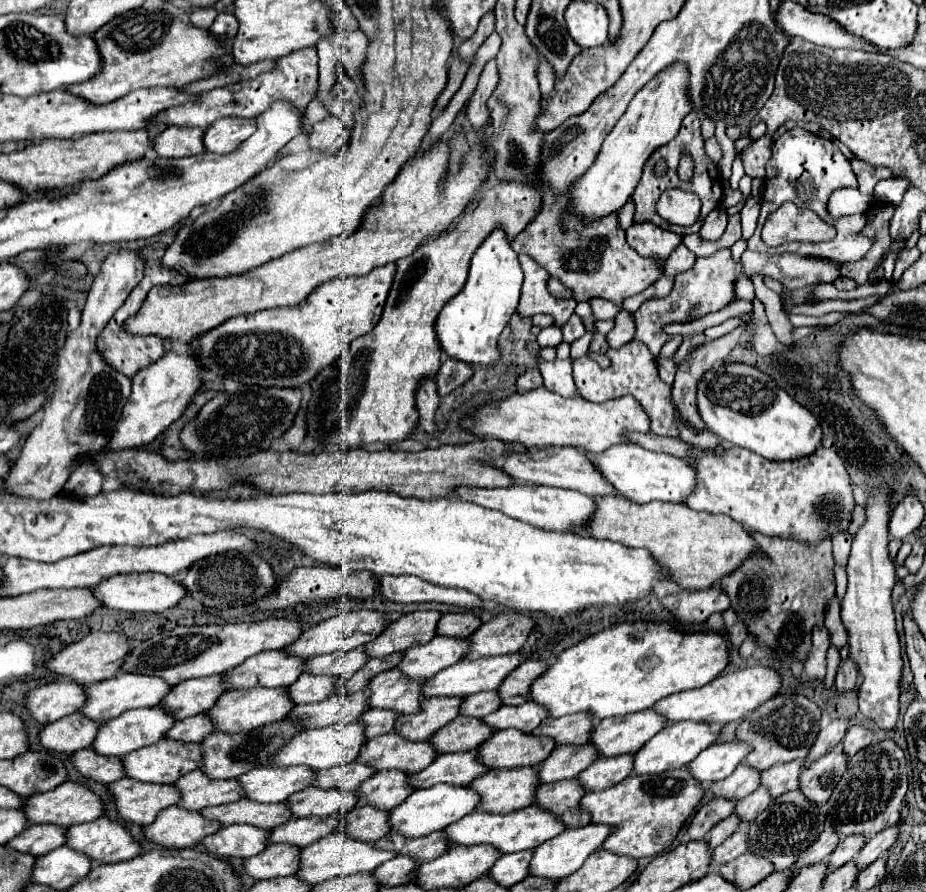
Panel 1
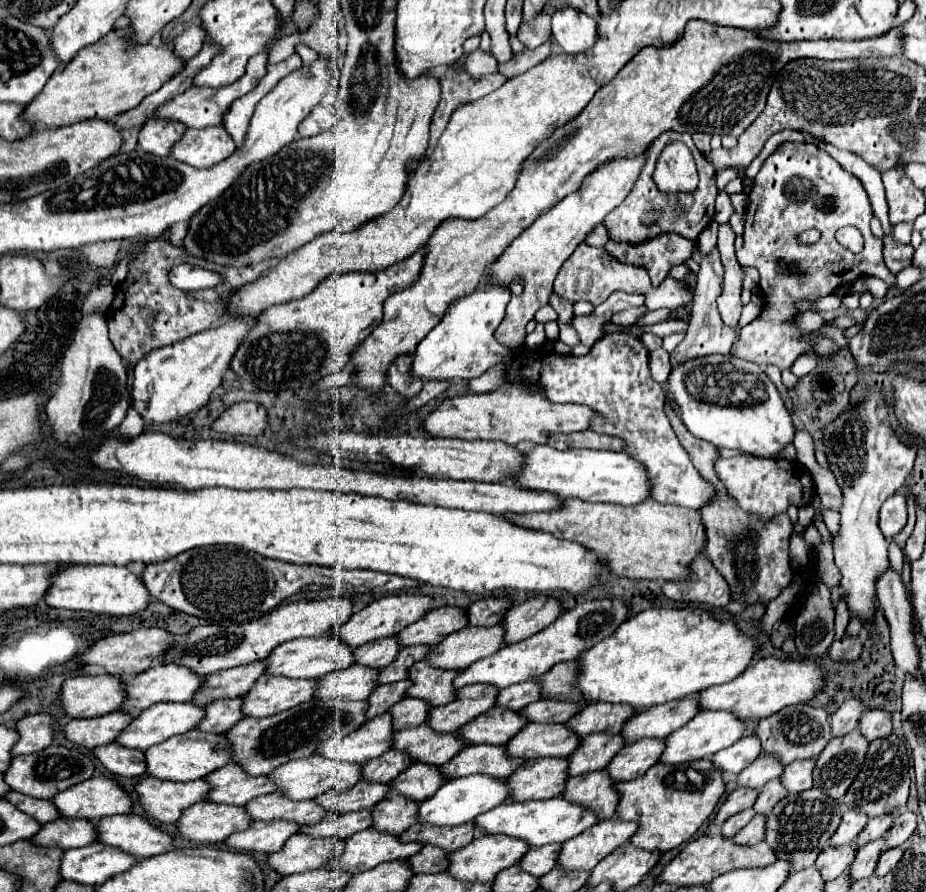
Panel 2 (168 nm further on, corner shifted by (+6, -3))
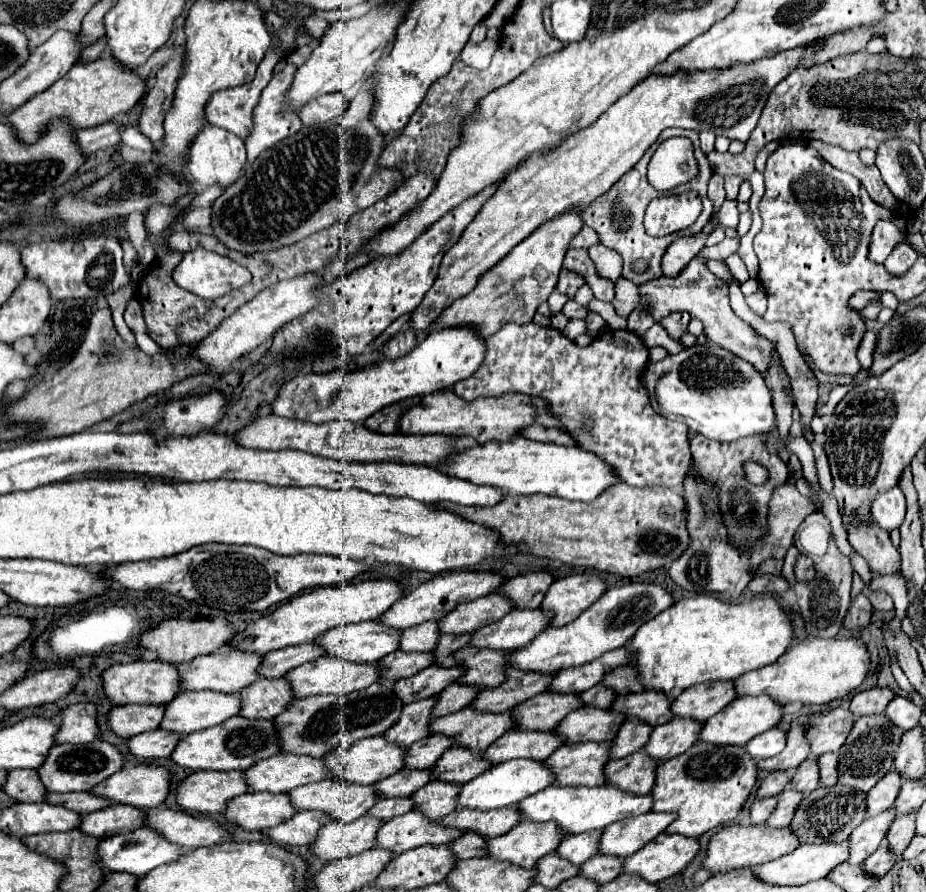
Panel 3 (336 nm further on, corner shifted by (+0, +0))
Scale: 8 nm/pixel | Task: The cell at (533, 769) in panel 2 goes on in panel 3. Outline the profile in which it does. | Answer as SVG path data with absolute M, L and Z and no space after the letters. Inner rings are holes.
M610 742L562 744L556 754L544 760L554 774L554 786L602 786L602 768L608 762Z

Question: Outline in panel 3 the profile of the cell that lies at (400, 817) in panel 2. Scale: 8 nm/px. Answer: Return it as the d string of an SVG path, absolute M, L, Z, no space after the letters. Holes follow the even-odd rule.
M430 780L424 788L412 794L412 802L414 802L414 808L420 810L428 820L438 822L456 808L458 792L460 792L460 786L456 784Z

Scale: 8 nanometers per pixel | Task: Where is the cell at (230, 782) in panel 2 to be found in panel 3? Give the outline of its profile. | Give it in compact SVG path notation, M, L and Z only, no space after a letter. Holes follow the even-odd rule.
M276 754L268 760L256 762L244 770L244 778L254 792L288 792L296 786L318 782L326 778L326 768L320 758Z

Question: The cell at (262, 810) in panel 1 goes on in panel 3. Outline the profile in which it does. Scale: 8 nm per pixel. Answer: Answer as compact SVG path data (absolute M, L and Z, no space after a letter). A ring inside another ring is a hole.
M320 780L288 792L296 810L320 810L338 822L352 822L366 814L376 802L372 786Z

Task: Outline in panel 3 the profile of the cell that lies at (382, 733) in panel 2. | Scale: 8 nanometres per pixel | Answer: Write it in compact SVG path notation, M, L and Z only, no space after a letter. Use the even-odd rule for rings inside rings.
M426 698L426 700L406 704L404 712L400 714L400 720L396 720L396 724L392 728L388 728L388 732L384 732L386 740L406 748L412 742L426 738L430 734L428 724L432 720L430 710L434 704L436 704L434 698Z

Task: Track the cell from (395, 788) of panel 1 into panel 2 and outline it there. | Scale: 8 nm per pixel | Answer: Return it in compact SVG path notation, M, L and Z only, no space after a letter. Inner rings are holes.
M414 761L396 781L390 781L390 787L414 801L424 801L426 797L432 797L442 783L446 783L446 779L442 777L438 765Z

